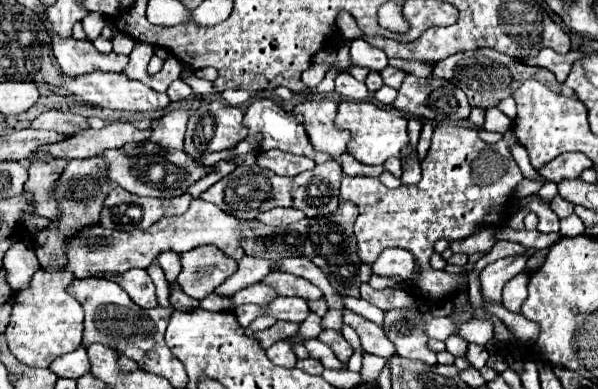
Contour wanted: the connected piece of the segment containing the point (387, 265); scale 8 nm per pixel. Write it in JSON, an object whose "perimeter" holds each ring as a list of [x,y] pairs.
{"perimeter":[[[388,248],[372,264],[372,272],[380,276],[400,276],[404,281],[407,281],[412,280],[414,272],[416,272],[416,264],[408,250]]]}

